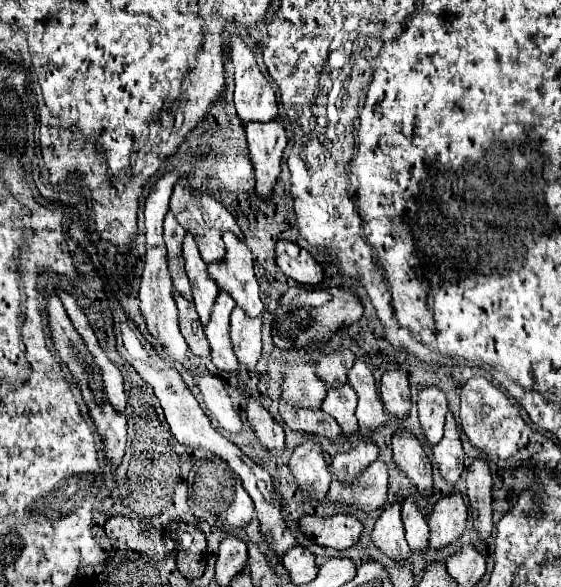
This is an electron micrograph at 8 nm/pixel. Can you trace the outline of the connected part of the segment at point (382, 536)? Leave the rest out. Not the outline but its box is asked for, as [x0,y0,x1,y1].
[372,500,410,560]

